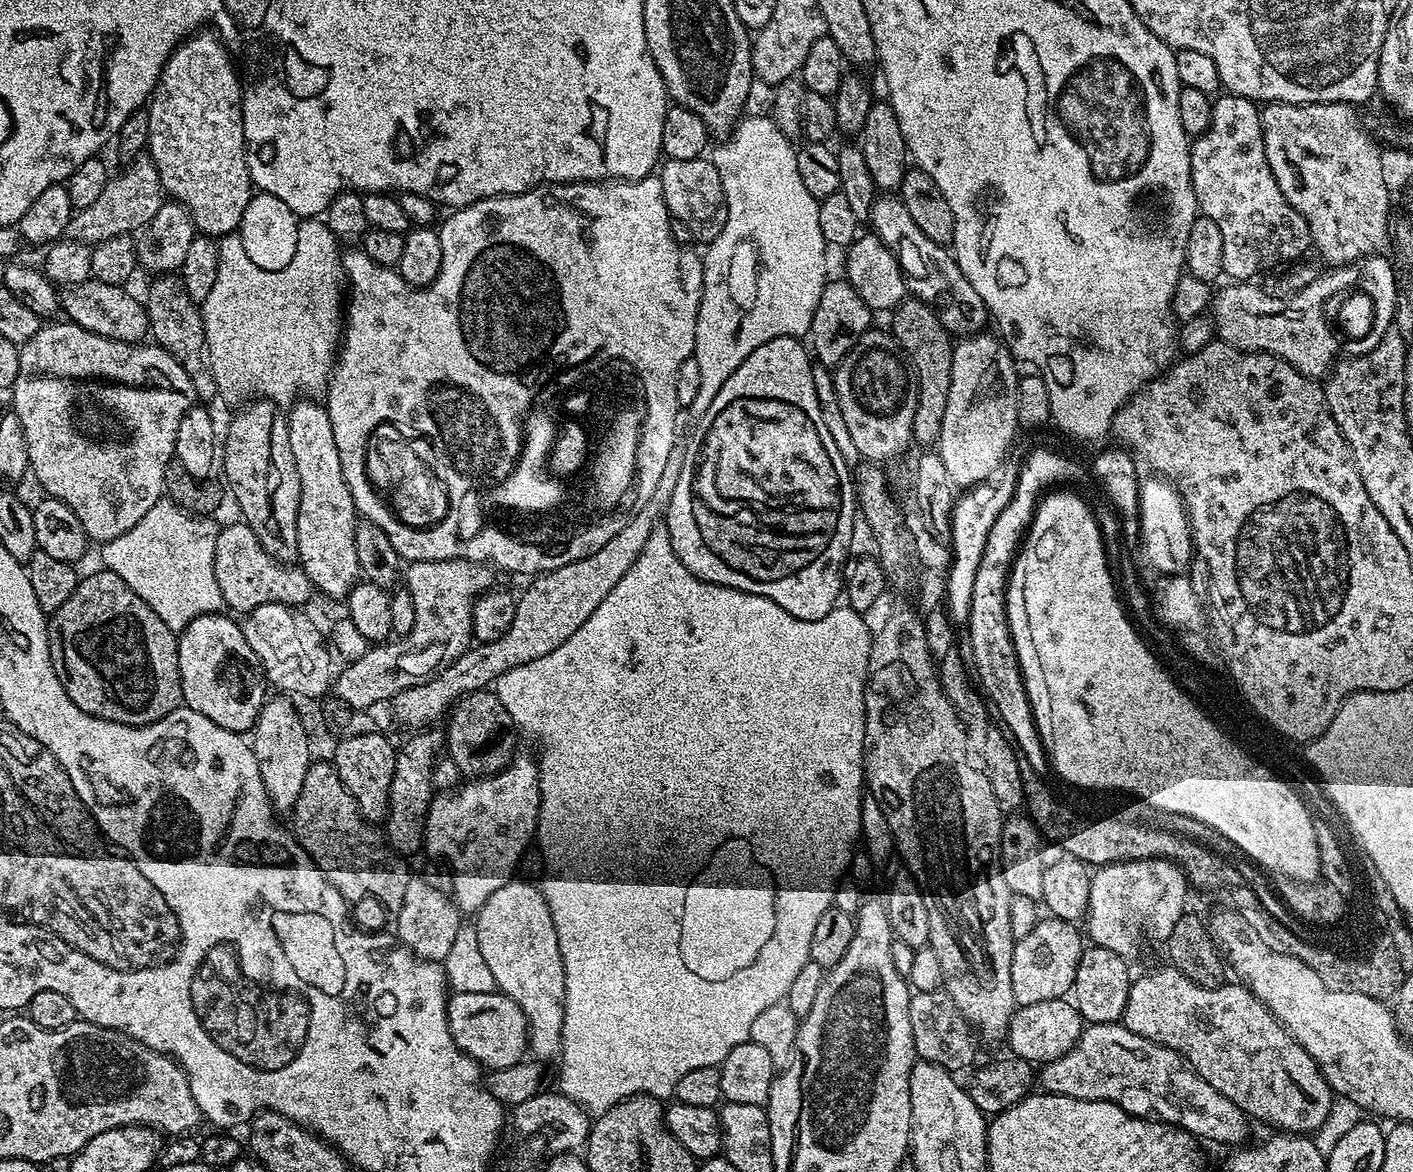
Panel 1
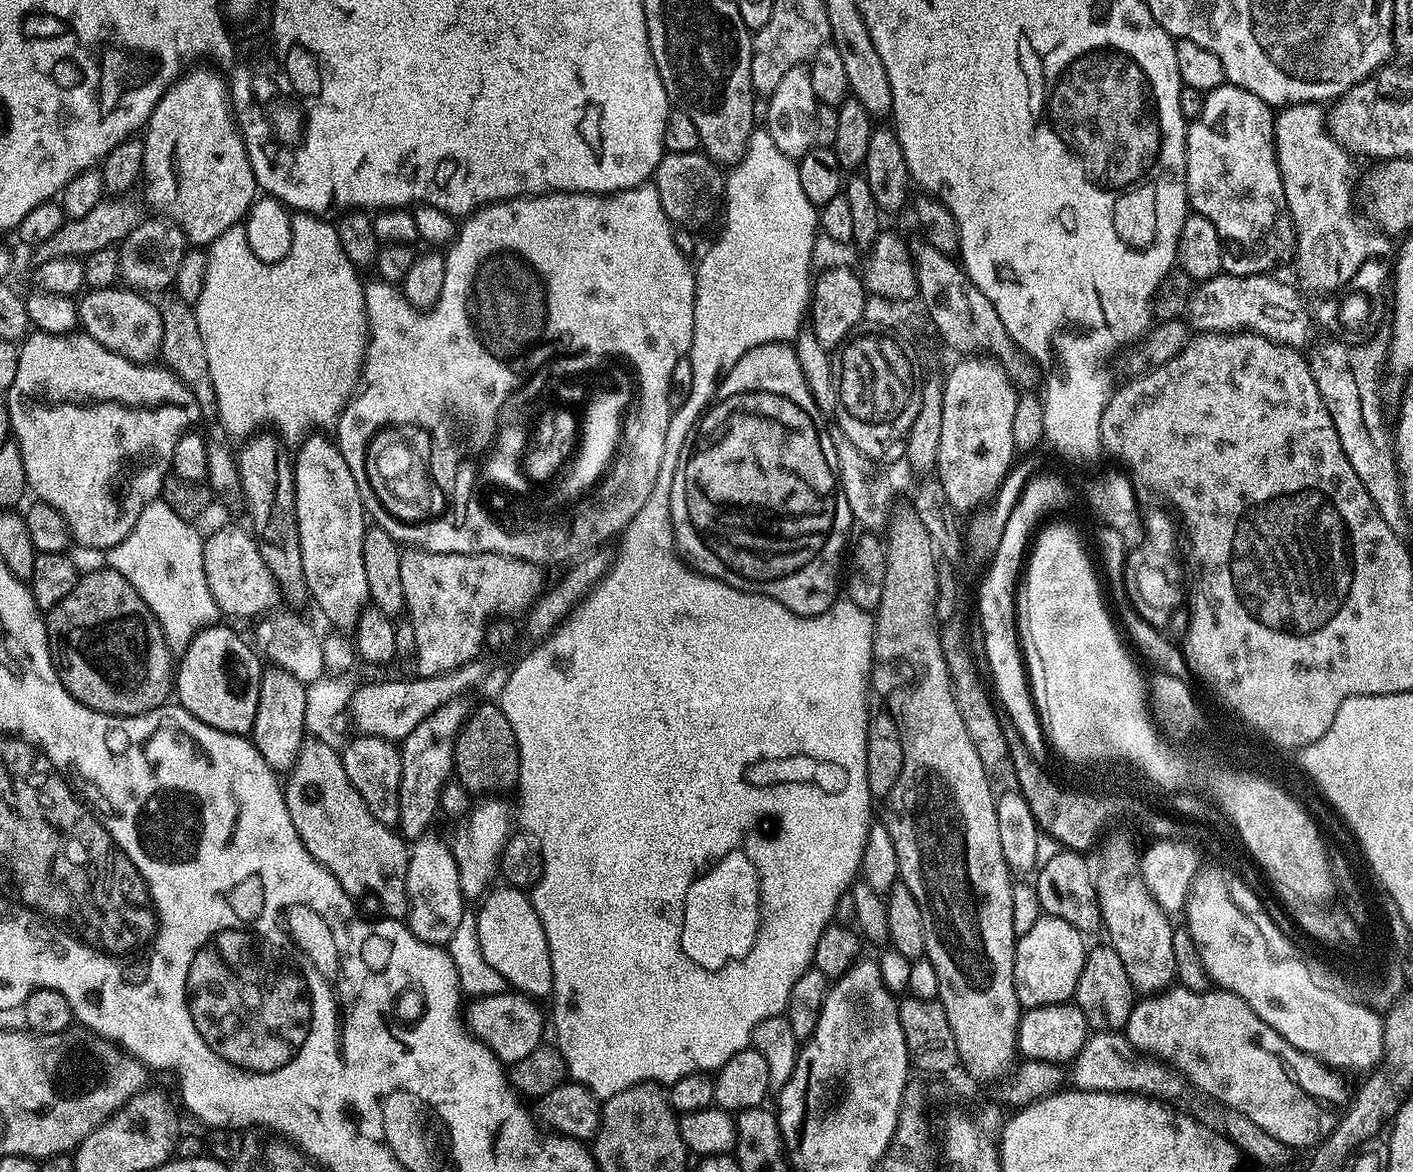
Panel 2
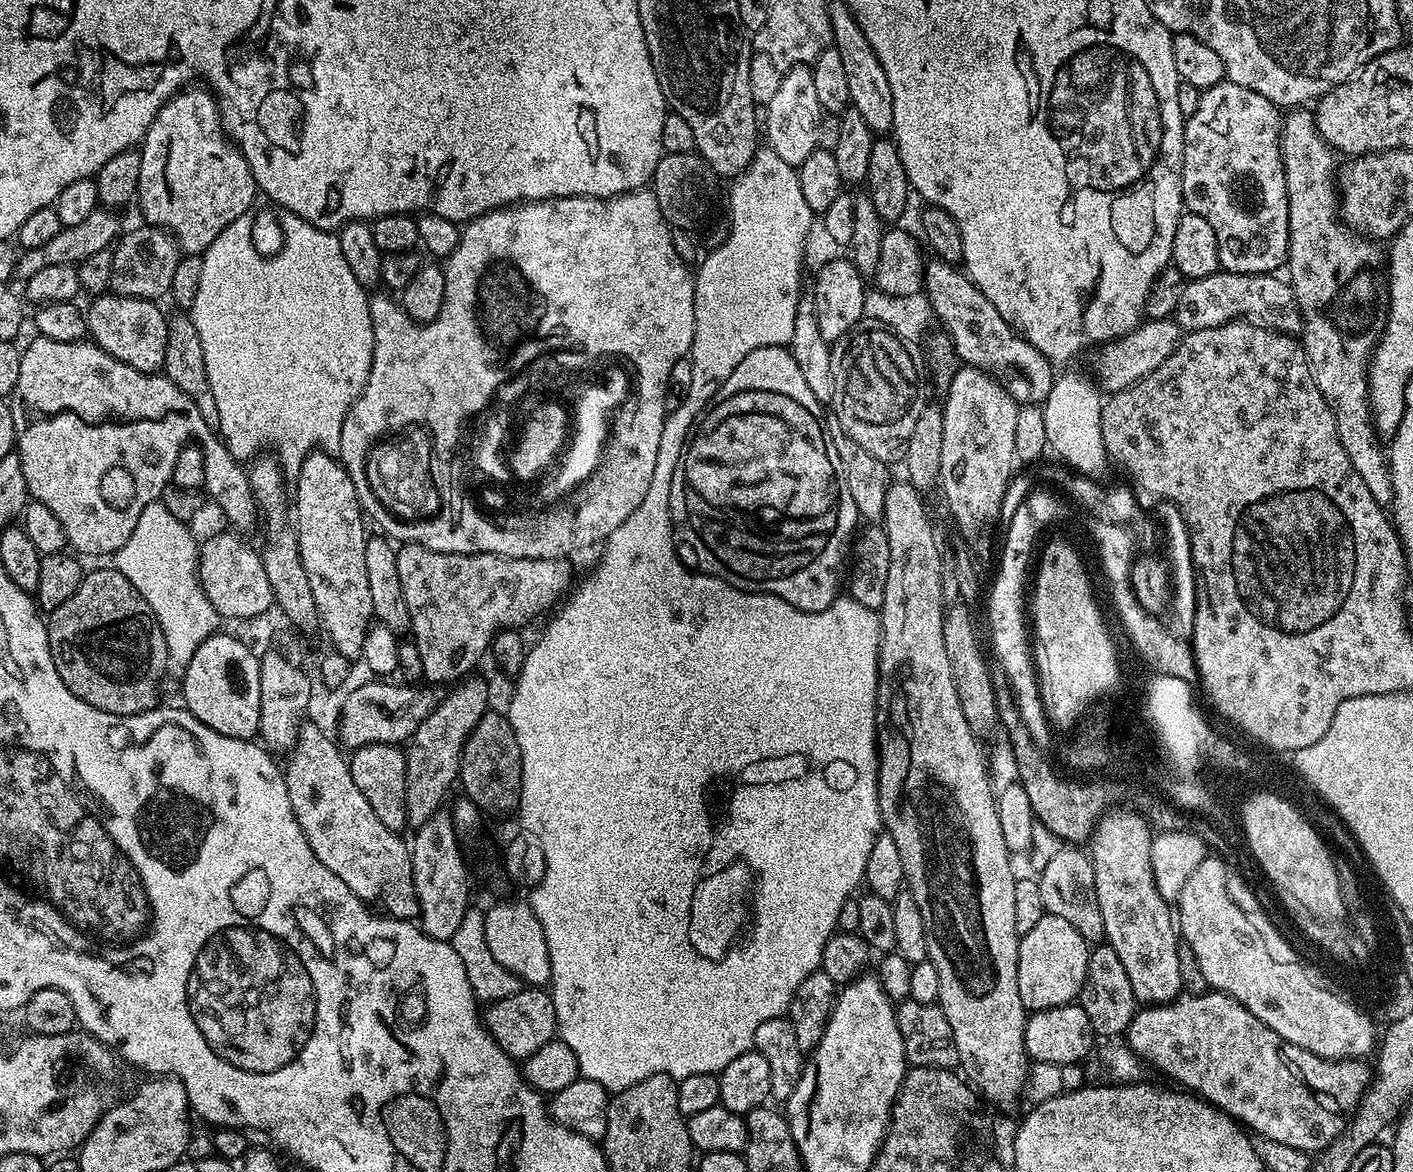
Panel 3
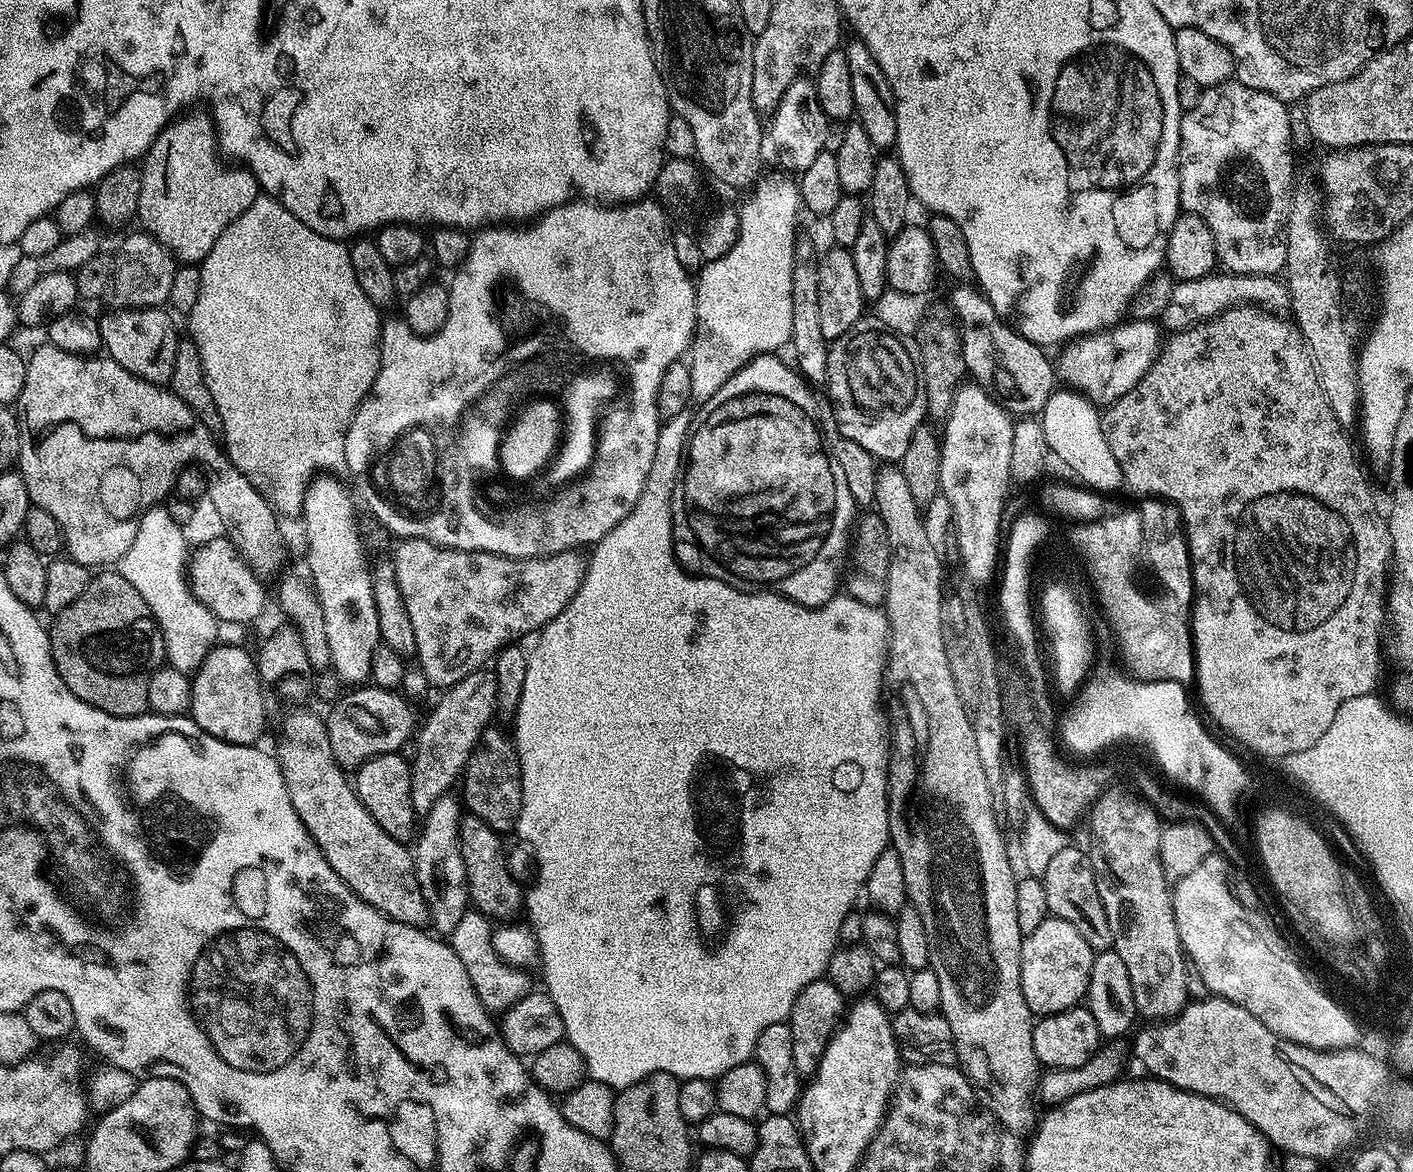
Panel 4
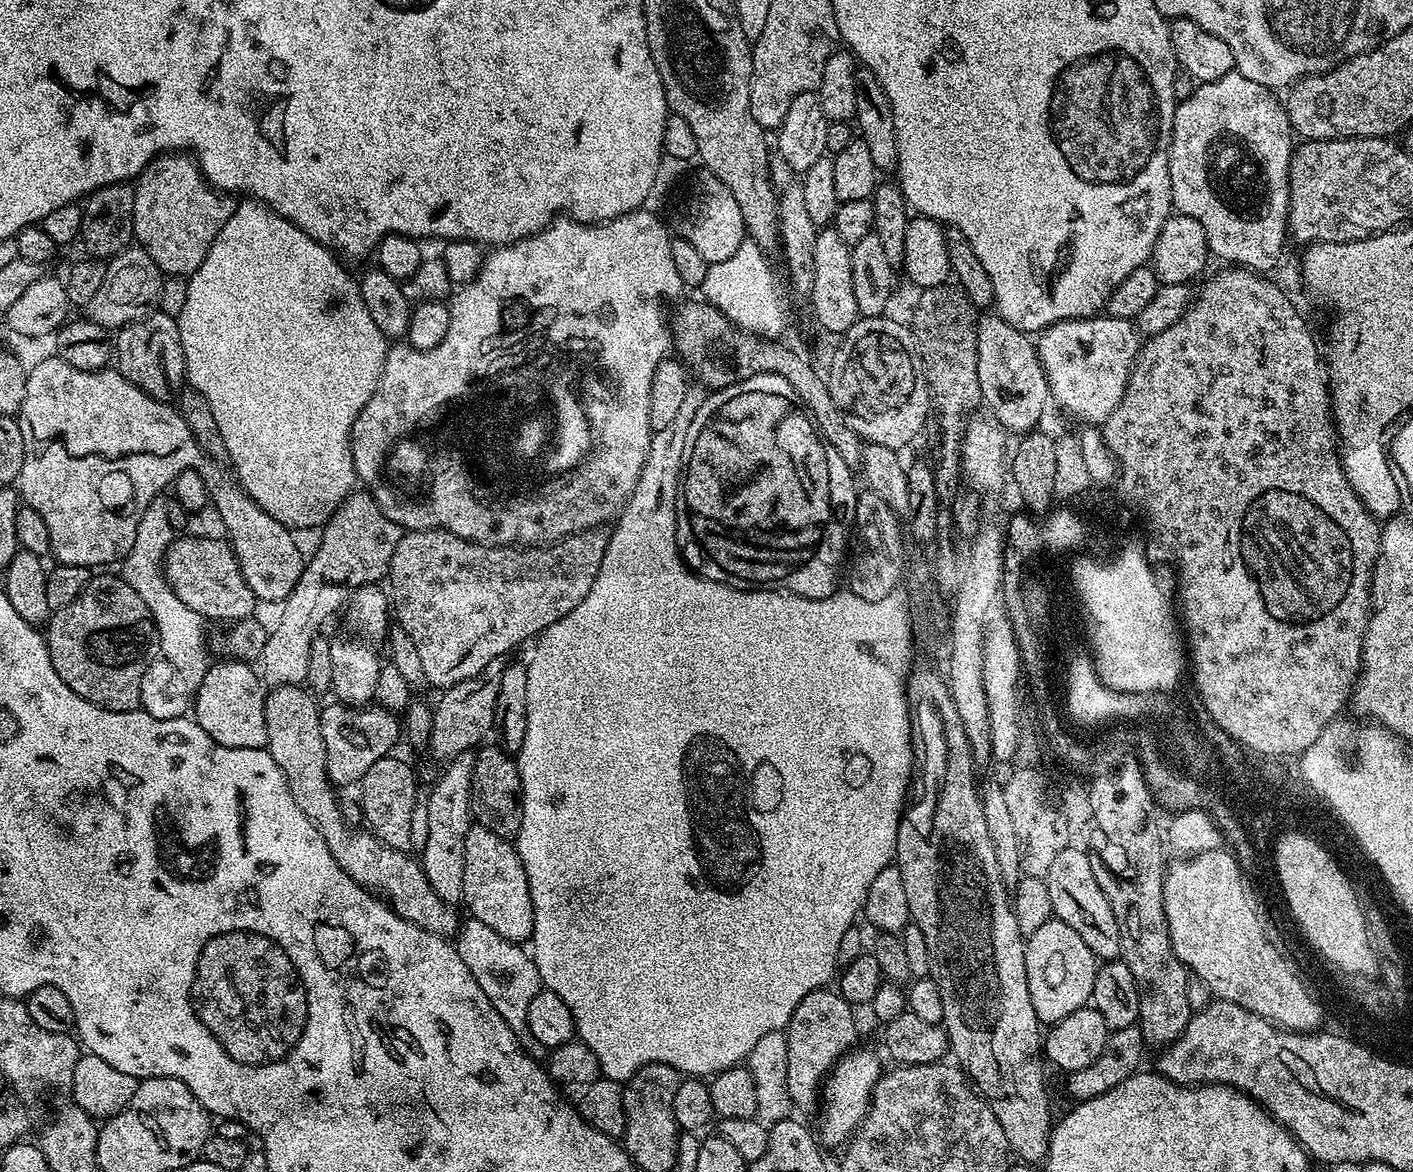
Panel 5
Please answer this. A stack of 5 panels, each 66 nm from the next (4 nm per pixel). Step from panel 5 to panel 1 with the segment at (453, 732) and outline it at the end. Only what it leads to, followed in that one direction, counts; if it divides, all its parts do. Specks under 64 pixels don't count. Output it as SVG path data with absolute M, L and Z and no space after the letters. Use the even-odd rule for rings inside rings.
M436 726L417 731L415 734L417 736L412 736L405 742L404 749L401 747L397 751L394 778L390 782L390 798L388 799L388 814L386 817L386 825L388 824L388 836L386 832L387 847L404 858L408 858L411 852L416 852L419 848L421 851L424 844L424 817L428 814L428 807L432 804L434 795L432 767L436 765L436 761L446 744L445 733L441 729L439 732Z

